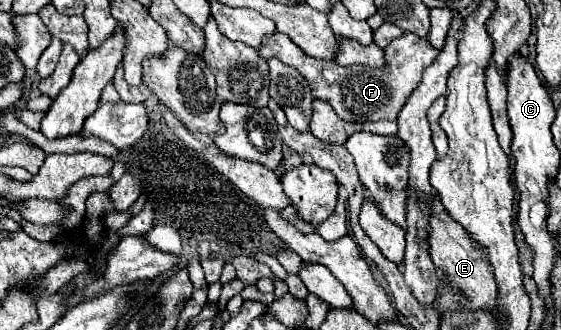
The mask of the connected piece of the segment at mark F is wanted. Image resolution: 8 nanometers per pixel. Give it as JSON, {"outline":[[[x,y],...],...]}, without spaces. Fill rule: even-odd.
{"outline":[[[275,32],[271,36],[265,36],[261,42],[261,48],[257,50],[261,58],[269,60],[271,56],[279,58],[287,66],[293,66],[303,74],[303,78],[309,82],[309,88],[313,92],[313,98],[331,102],[335,114],[339,114],[345,122],[377,122],[377,120],[397,120],[401,108],[405,106],[411,92],[419,86],[423,70],[435,62],[437,50],[417,34],[405,32],[399,38],[395,38],[385,48],[385,68],[367,68],[367,66],[349,66],[349,74],[345,66],[339,66],[335,60],[319,60],[305,54],[299,46],[295,46],[289,36]]]}

